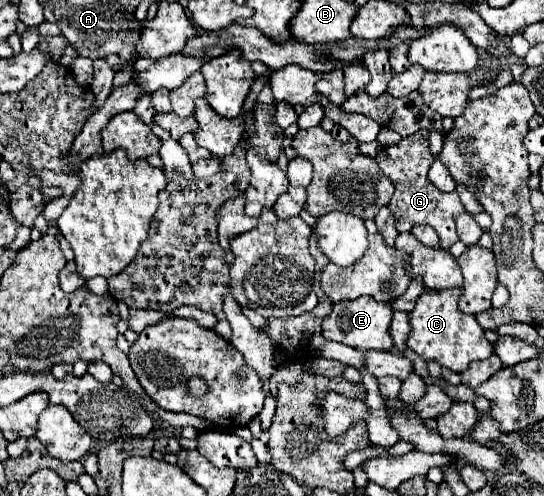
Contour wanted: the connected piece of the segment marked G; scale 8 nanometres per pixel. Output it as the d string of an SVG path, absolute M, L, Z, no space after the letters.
M420 130L408 138L402 138L398 144L382 148L376 156L376 162L386 178L392 180L394 184L394 194L388 204L392 216L396 218L396 230L398 232L410 232L418 224L432 226L438 236L442 248L452 246L458 240L456 234L456 216L464 212L464 206L458 198L458 192L440 192L428 178L428 170L434 162L434 156L428 150L428 130Z

